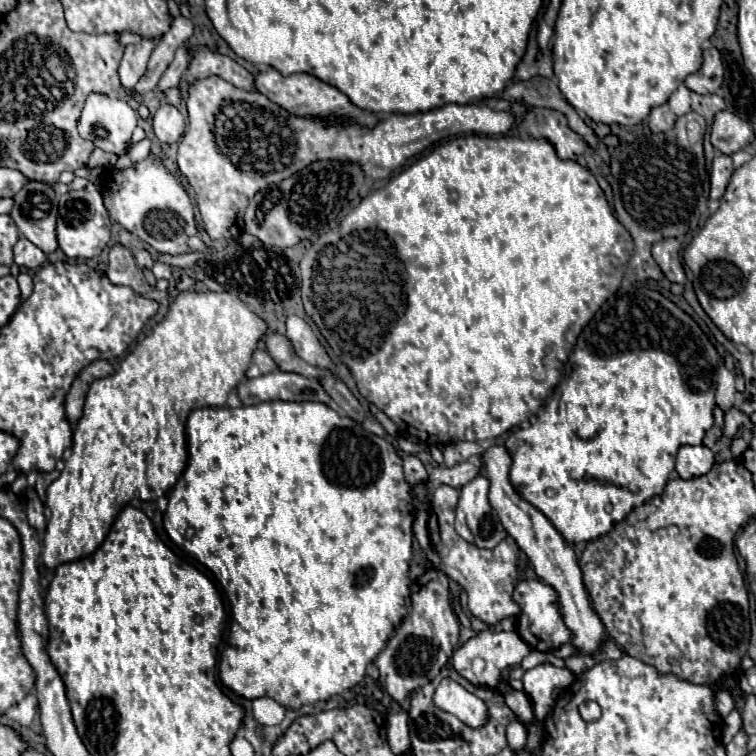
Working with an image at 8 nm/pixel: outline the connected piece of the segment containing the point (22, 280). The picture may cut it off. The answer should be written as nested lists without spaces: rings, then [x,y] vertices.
[[[21,272],[17,276],[17,280],[19,280],[19,288],[21,288],[21,298],[27,300],[31,296],[31,292],[33,292],[33,280],[31,280],[31,276],[27,272]]]

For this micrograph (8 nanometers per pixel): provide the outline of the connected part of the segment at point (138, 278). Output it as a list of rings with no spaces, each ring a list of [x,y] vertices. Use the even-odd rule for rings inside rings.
[[[115,244],[109,250],[109,264],[107,264],[107,272],[109,280],[117,286],[129,286],[133,288],[137,294],[147,294],[151,288],[141,272],[141,268],[137,268],[133,254],[129,248]]]

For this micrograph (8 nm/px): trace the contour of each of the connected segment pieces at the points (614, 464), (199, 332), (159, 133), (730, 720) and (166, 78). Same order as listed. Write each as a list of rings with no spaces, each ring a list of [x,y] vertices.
[[[619,288],[593,316],[593,320],[583,328],[577,344],[569,356],[569,366],[561,378],[557,394],[547,402],[545,410],[537,416],[537,422],[527,430],[515,430],[505,448],[509,450],[513,464],[511,464],[511,484],[519,490],[519,494],[539,508],[563,534],[567,542],[589,542],[597,536],[609,532],[617,520],[623,520],[633,508],[641,506],[651,496],[663,492],[671,470],[675,468],[675,454],[685,444],[701,444],[705,432],[713,426],[713,408],[715,408],[715,388],[717,388],[717,368],[721,364],[721,356],[707,338],[707,334],[699,328],[699,324],[685,314],[679,306],[675,306],[669,298],[659,294],[657,290],[649,288]]]
[[[183,292],[169,306],[165,320],[121,360],[119,370],[91,384],[83,418],[73,434],[73,454],[65,460],[59,478],[47,488],[45,504],[51,510],[43,534],[43,564],[47,570],[93,554],[103,544],[115,516],[133,498],[157,500],[175,486],[187,464],[185,420],[189,412],[203,406],[225,406],[227,394],[245,378],[249,360],[265,332],[267,324],[229,292]]]
[[[161,104],[159,110],[153,114],[153,130],[159,142],[173,144],[179,142],[185,130],[185,118],[181,112],[171,104]]]
[[[735,708],[727,718],[725,718],[725,724],[723,724],[723,744],[729,744],[731,738],[741,730],[741,716],[739,716],[739,710]]]
[[[179,48],[175,52],[173,62],[169,64],[169,68],[163,72],[161,80],[157,82],[157,92],[165,92],[165,90],[169,90],[169,88],[173,88],[173,86],[177,86],[181,82],[181,76],[183,76],[183,72],[187,68],[187,60],[189,60],[187,50]]]

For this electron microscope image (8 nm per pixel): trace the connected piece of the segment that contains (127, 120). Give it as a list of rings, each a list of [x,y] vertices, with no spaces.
[[[93,94],[87,98],[81,120],[79,120],[79,134],[93,142],[97,148],[111,152],[111,154],[127,154],[131,148],[131,134],[137,126],[137,112],[121,98],[115,96],[101,96],[101,94]]]

